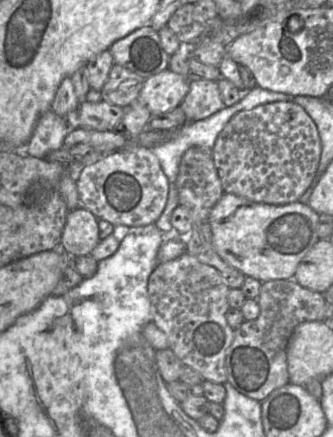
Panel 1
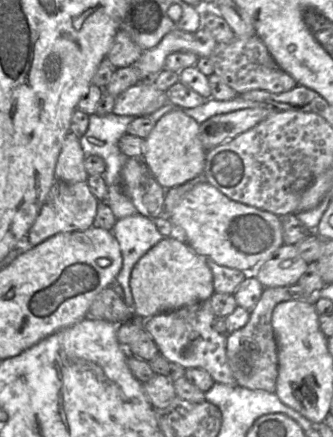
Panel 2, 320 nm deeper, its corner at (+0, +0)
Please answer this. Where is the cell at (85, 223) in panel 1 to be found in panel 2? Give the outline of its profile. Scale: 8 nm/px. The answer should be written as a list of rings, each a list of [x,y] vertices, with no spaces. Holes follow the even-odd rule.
[[[56,180],[51,186],[40,212],[29,230],[25,247],[33,247],[61,232],[84,231],[93,226],[99,201],[87,182]]]

